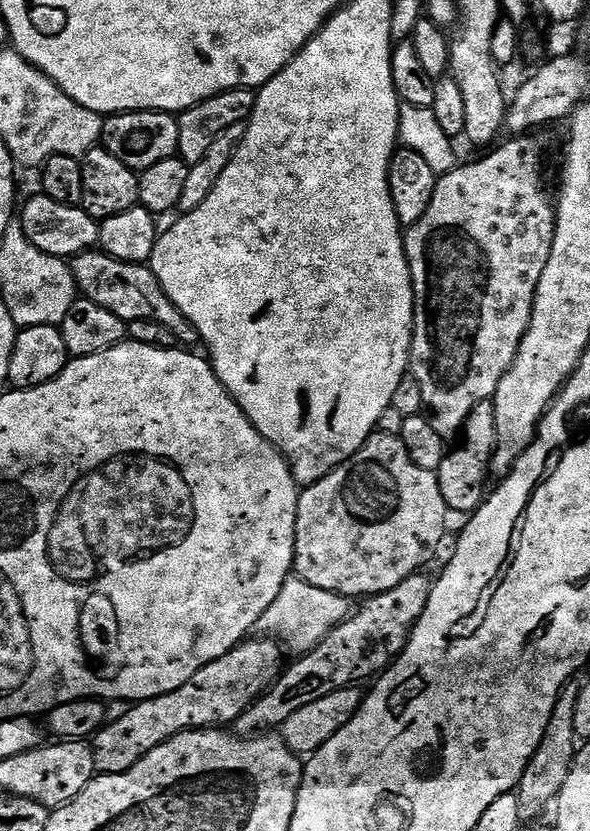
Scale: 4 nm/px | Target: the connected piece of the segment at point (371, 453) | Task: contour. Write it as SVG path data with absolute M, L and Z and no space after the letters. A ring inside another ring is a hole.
M380 430L369 436L366 443L362 445L359 452L356 452L349 460L342 462L330 474L326 474L318 482L307 485L300 492L298 506L296 507L296 533L294 534L294 572L299 579L305 580L310 586L316 586L318 590L328 590L339 596L349 598L367 598L377 596L380 592L389 592L398 586L403 580L410 576L415 576L421 571L424 559L428 556L428 551L439 542L444 536L444 519L449 519L450 513L444 504L442 492L436 481L436 473L418 466L413 462L401 442L399 435L389 434Z

